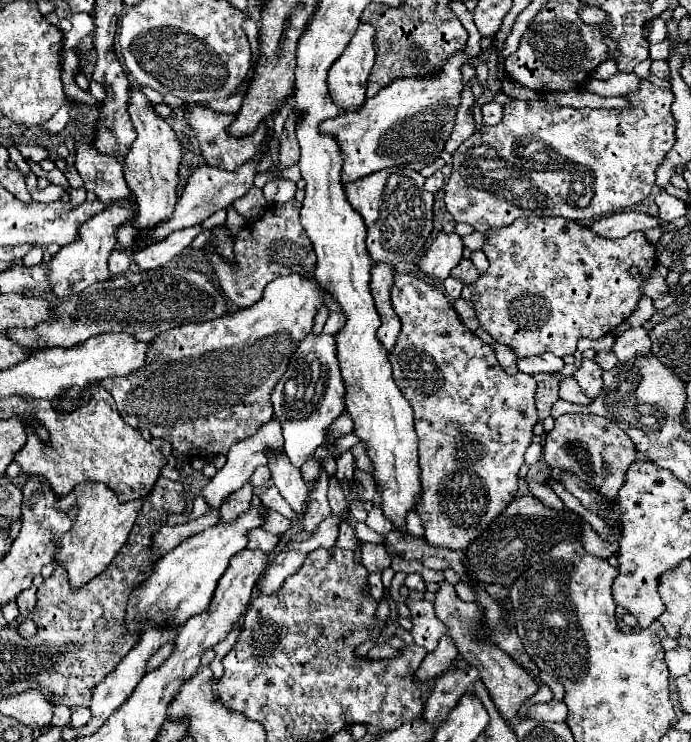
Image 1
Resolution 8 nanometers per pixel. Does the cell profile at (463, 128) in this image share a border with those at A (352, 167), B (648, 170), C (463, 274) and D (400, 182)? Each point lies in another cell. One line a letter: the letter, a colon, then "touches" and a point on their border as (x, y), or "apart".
A: touches (455, 119)
B: touches (462, 142)
C: apart
D: apart

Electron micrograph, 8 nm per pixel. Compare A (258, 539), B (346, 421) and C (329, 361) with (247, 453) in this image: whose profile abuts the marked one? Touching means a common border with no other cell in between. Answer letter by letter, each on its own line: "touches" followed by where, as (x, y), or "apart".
A: apart
B: apart
C: touches (281, 430)

